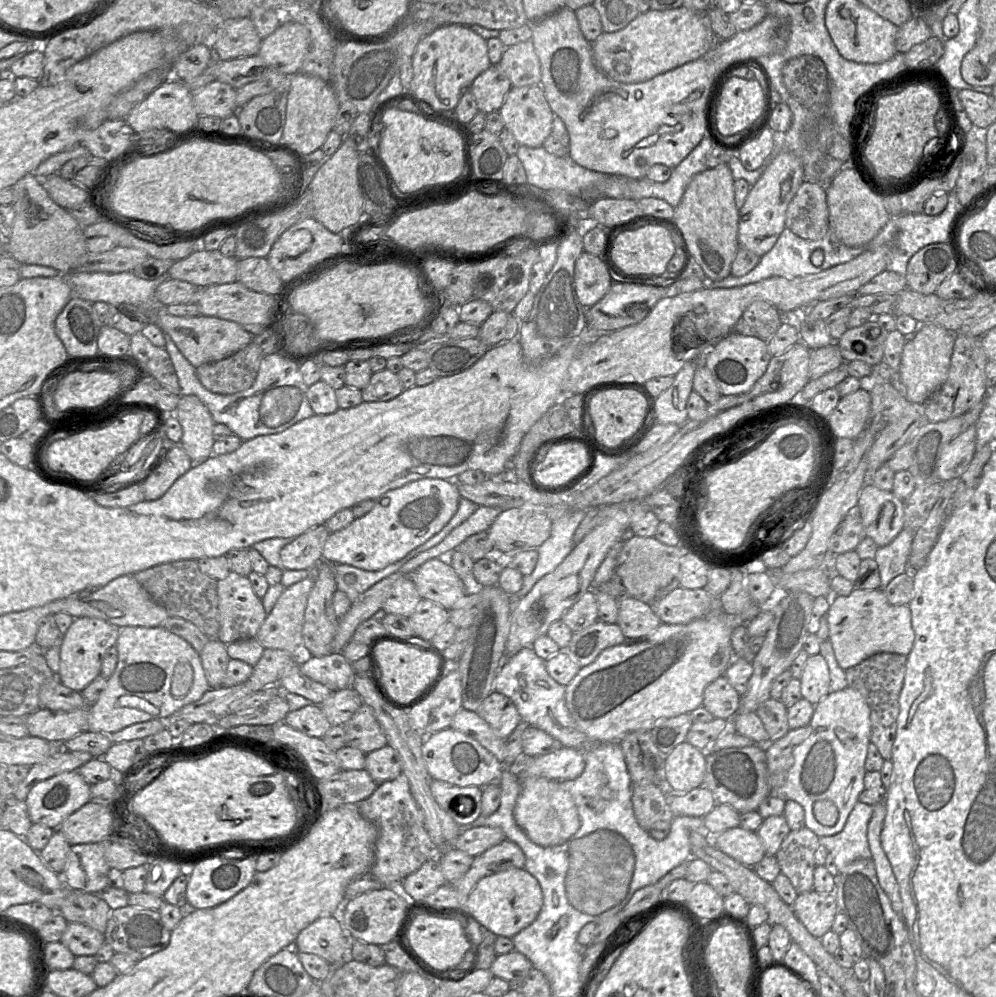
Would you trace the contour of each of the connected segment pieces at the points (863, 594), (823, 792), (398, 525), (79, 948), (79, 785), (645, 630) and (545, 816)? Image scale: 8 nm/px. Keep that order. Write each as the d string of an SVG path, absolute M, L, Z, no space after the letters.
M854 589L848 596L831 596L827 612L829 640L835 658L843 670L858 665L870 656L887 652L908 657L914 646L915 633L908 605L892 605L882 589Z
M847 686L840 691L829 692L815 705L809 725L812 732L795 747L794 764L789 769L784 784L778 793L770 795L796 801L804 810L805 827L818 837L832 836L842 831L849 814L859 801L860 793L864 790L865 761L871 742L870 708L857 690Z
M421 479L389 490L375 500L370 512L347 527L330 533L323 552L324 562L347 564L365 571L391 565L438 533L454 516L460 495L453 480Z
M68 923L60 942L75 956L94 956L105 942L104 934L79 923Z
M78 771L40 781L25 800L31 822L58 829L69 815L90 801L90 789Z
M624 595L617 598L616 624L627 640L634 640L654 631L662 622L651 605Z
M543 777L520 779L521 792L514 808L516 824L527 837L542 847L552 847L565 843L580 827L580 818L575 802L569 792L564 790L560 781Z

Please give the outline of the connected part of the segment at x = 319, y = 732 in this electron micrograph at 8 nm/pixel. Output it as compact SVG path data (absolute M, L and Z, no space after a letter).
M316 704L289 711L283 722L295 730L317 738L322 738L332 726Z

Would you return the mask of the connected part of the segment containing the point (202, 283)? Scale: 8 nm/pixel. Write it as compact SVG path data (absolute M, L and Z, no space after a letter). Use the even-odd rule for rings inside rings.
M199 247L185 259L175 261L168 270L168 277L189 282L199 288L221 285L237 281L238 259L225 257L219 250L207 251Z

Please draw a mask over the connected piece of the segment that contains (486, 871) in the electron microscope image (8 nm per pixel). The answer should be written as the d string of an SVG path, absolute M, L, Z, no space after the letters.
M503 842L489 848L474 857L467 873L456 882L446 882L453 886L461 895L468 896L477 882L483 877L510 868L524 868L525 855L514 842Z

